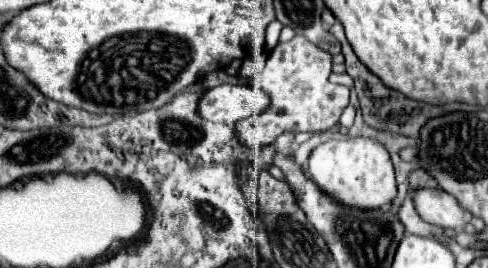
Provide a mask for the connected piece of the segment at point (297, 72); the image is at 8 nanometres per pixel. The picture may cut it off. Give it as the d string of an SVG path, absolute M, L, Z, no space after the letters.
M294 36L290 42L280 42L268 56L264 70L256 74L256 82L270 96L270 106L262 114L238 120L238 124L234 124L238 142L250 148L268 146L284 130L324 132L338 124L342 110L348 106L350 88L332 84L330 72L330 54L310 44L304 36Z

